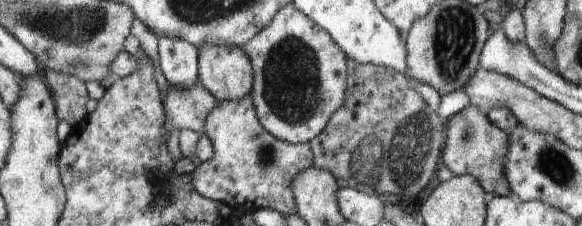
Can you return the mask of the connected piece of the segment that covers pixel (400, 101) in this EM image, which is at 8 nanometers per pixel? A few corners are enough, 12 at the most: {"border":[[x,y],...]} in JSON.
{"border":[[346,60],[309,142],[339,188],[416,196],[445,122],[406,75]]}

